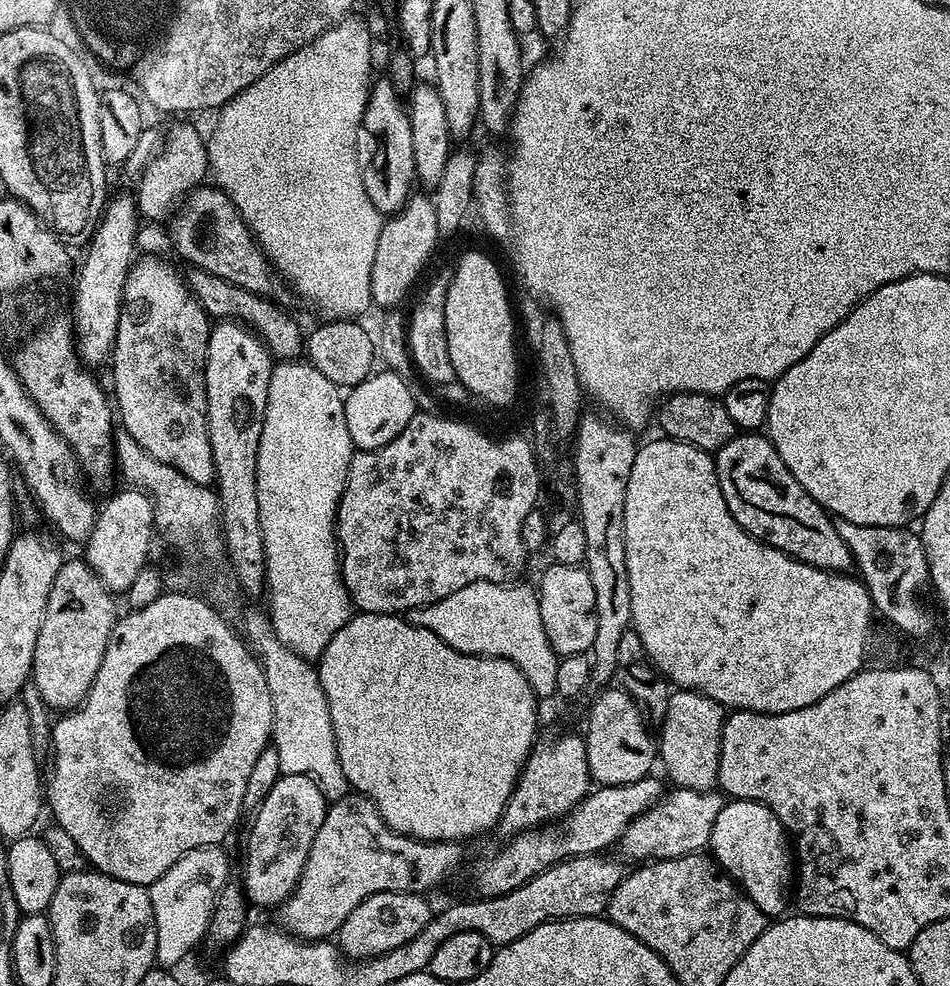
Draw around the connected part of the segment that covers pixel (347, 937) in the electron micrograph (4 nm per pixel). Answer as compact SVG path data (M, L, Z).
M383 892L366 898L366 902L359 904L354 914L342 922L338 933L340 951L354 960L368 960L394 950L394 946L402 946L402 942L410 942L410 938L426 930L434 915L434 908L424 899L418 892Z

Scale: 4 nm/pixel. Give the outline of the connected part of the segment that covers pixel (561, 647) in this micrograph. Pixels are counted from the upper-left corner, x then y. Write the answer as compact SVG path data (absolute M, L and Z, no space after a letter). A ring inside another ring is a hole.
M549 563L549 568L540 576L540 609L542 626L546 626L546 638L557 656L588 652L598 634L598 614L594 582L590 582L587 567L578 564Z

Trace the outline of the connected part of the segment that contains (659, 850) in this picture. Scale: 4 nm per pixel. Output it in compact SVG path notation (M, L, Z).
M676 788L669 791L650 811L643 812L625 830L618 842L619 855L625 861L655 862L688 856L691 852L703 853L709 847L711 832L725 803L725 797L716 790L695 792L689 788Z

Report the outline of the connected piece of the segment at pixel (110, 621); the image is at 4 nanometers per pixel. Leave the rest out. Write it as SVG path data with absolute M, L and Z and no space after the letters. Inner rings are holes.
M65 559L50 592L30 677L40 691L39 699L49 709L75 710L87 699L118 628L115 599L112 589L87 559Z

